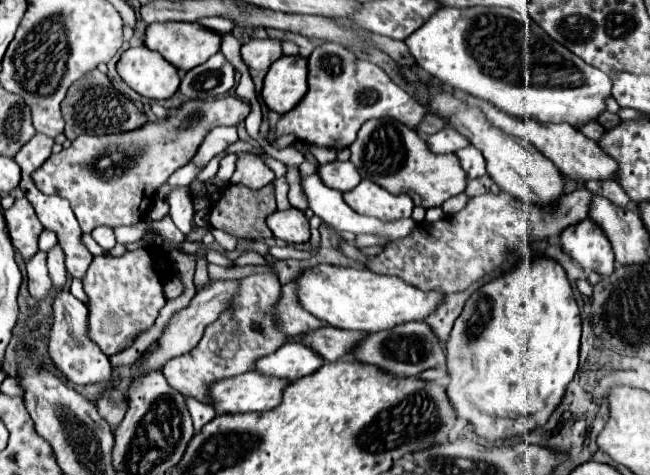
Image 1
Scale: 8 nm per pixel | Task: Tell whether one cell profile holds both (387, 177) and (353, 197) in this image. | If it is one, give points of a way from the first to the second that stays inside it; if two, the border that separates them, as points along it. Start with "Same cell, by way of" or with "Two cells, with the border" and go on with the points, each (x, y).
Two cells, with the border (362, 179), (371, 180), (372, 183), (378, 184), (381, 188), (391, 192), (391, 194), (406, 193), (406, 195), (411, 196), (415, 205)

